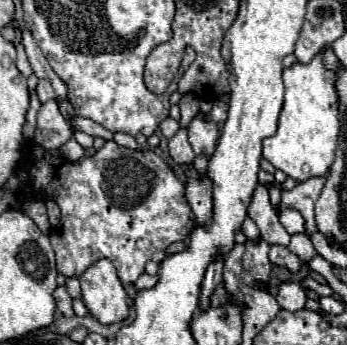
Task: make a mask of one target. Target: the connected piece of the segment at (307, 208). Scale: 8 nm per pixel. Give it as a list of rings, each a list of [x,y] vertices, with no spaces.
[[[311,177],[307,181],[301,181],[295,189],[291,191],[281,191],[281,205],[279,205],[279,213],[283,209],[297,209],[303,219],[307,221],[307,227],[305,227],[305,233],[307,235],[313,235],[317,233],[317,223],[315,223],[315,217],[313,217],[313,203],[315,199],[319,197],[321,189],[323,189],[323,183],[325,183],[327,177]]]

